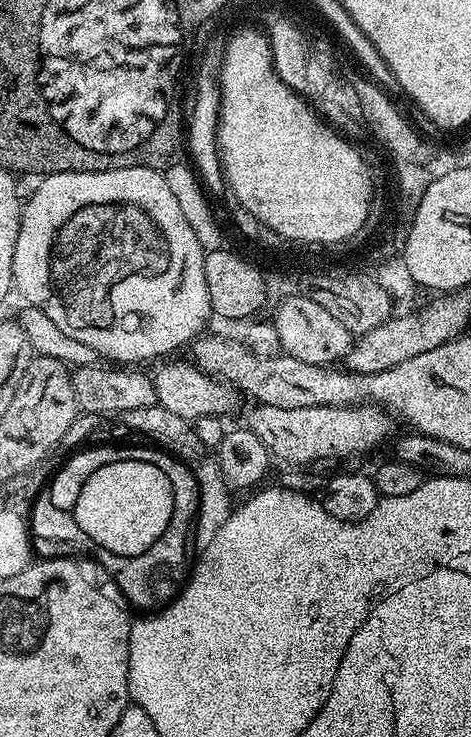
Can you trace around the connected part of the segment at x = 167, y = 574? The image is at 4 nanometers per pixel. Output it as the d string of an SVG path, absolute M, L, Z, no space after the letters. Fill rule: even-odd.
M47 494L37 495L35 499L31 501L30 532L37 541L40 539L45 540L48 544L65 544L66 547L73 548L73 550L68 549L73 553L90 554L91 559L95 561L99 567L101 564L101 566L112 575L112 580L116 583L117 590L121 592L119 595L123 597L133 609L136 607L144 608L140 610L159 610L171 604L172 601L176 599L186 580L186 564L178 564L172 572L170 572L170 568L166 566L166 540L158 538L158 542L154 542L154 546L150 546L150 550L154 550L154 554L160 554L160 556L162 556L162 558L154 558L152 568L142 566L144 552L137 556L115 556L104 548L97 548L96 543L82 530L82 526L78 526L75 515L66 510L58 510L58 506L54 506L54 502L50 502L50 498Z

